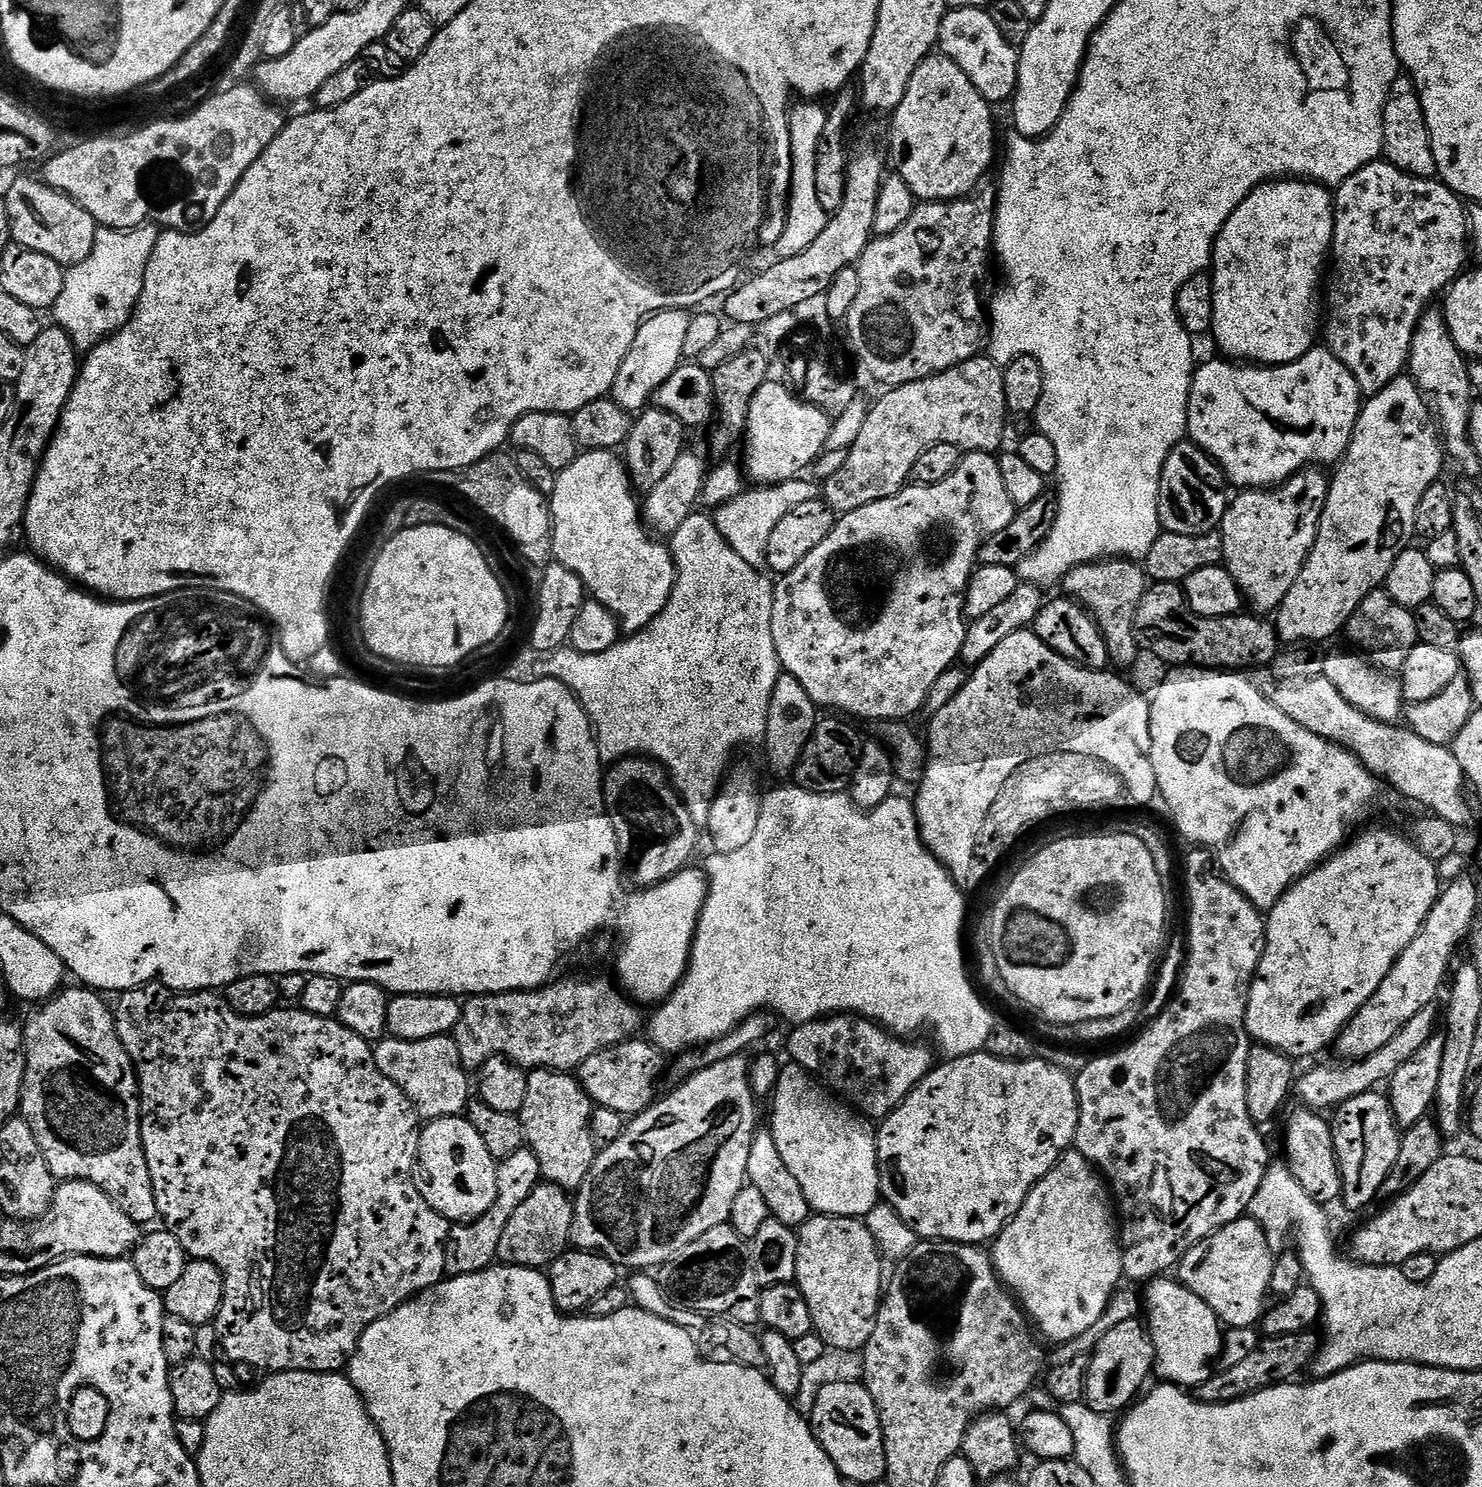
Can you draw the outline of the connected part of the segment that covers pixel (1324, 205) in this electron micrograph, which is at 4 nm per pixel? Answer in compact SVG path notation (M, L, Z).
M1276 178L1271 182L1259 185L1251 194L1243 200L1230 214L1230 218L1222 226L1222 230L1216 236L1216 245L1212 248L1212 263L1210 275L1212 277L1212 289L1214 290L1214 318L1212 319L1211 339L1216 339L1216 344L1221 348L1225 357L1236 362L1251 362L1256 366L1271 366L1274 364L1289 364L1302 354L1306 354L1317 343L1316 331L1321 331L1322 316L1316 313L1316 291L1321 291L1320 271L1325 271L1326 261L1330 256L1332 235L1334 234L1334 210L1332 209L1334 196L1325 185L1318 184L1303 178Z

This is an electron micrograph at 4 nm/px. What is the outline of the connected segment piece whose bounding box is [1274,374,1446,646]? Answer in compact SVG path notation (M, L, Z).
M1401 374L1397 376L1395 380L1390 381L1378 394L1367 397L1363 401L1360 409L1360 417L1354 426L1354 434L1350 438L1348 453L1345 454L1343 463L1335 469L1335 472L1337 471L1336 477L1333 475L1328 485L1328 497L1324 503L1320 525L1316 528L1316 541L1314 542L1314 546L1310 550L1310 554L1298 574L1298 582L1294 582L1294 586L1290 586L1290 594L1286 594L1286 598L1274 613L1276 632L1280 635L1280 639L1285 645L1291 646L1293 644L1320 642L1316 640L1330 639L1339 628L1341 631L1347 625L1348 620L1354 614L1354 610L1358 610L1360 603L1370 593L1377 591L1387 581L1388 575L1390 574L1390 566L1394 566L1396 555L1404 551L1406 545L1411 541L1408 539L1413 539L1416 536L1418 502L1422 502L1422 494L1426 494L1429 486L1437 483L1441 479L1440 471L1444 468L1444 460L1446 461L1446 453L1442 447L1442 437L1438 431L1437 421L1430 411L1428 401L1424 399L1424 393L1420 391L1420 387L1407 375Z

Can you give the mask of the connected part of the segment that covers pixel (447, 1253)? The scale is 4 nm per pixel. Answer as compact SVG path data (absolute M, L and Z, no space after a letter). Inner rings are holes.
M527 1146L519 1148L517 1152L497 1163L496 1197L490 1210L486 1210L486 1214L467 1224L449 1227L448 1240L444 1244L444 1270L449 1277L474 1274L493 1267L498 1250L498 1238L502 1238L502 1230L506 1230L506 1222L510 1222L510 1214L518 1210L518 1206L526 1200L541 1180L538 1160Z

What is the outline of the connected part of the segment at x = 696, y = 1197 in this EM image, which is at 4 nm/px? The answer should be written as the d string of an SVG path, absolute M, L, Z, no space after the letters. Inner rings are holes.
M743 1055L735 1056L729 1060L723 1060L712 1064L709 1068L702 1068L699 1072L693 1072L687 1077L688 1080L681 1088L676 1088L668 1097L657 1099L651 1108L645 1108L639 1116L627 1121L624 1132L610 1146L599 1149L596 1154L594 1166L590 1166L590 1174L582 1182L574 1196L572 1213L572 1239L573 1249L581 1252L597 1252L606 1257L617 1269L624 1270L656 1270L668 1263L685 1244L692 1238L702 1238L706 1230L714 1230L714 1226L727 1224L732 1219L734 1210L734 1198L738 1196L738 1190L746 1187L747 1162L750 1157L752 1138L758 1129L756 1123L757 1099L753 1095L749 1084L749 1061Z

